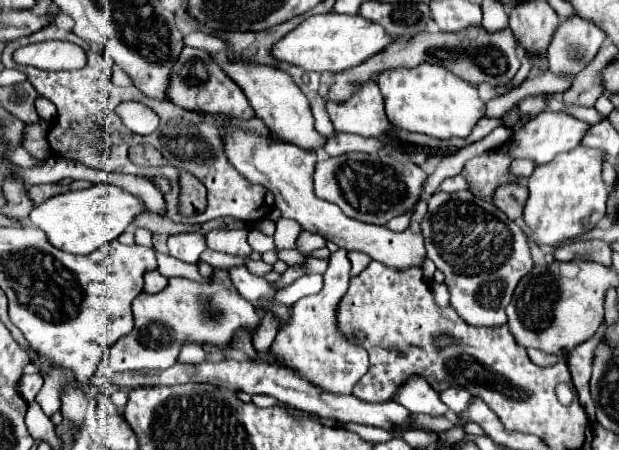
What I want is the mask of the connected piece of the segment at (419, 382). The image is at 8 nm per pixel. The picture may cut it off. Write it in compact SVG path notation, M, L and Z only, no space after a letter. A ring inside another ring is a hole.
M411 376L401 390L391 398L393 402L405 406L412 414L431 414L431 416L445 416L447 406L439 400L439 394L425 382L425 378Z

